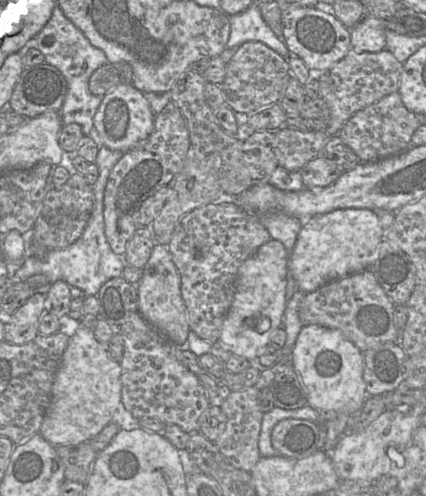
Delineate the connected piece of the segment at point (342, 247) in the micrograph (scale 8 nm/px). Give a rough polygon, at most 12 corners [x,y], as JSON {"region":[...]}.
{"region":[[372,209],[301,222],[288,270],[305,294],[370,268]]}

